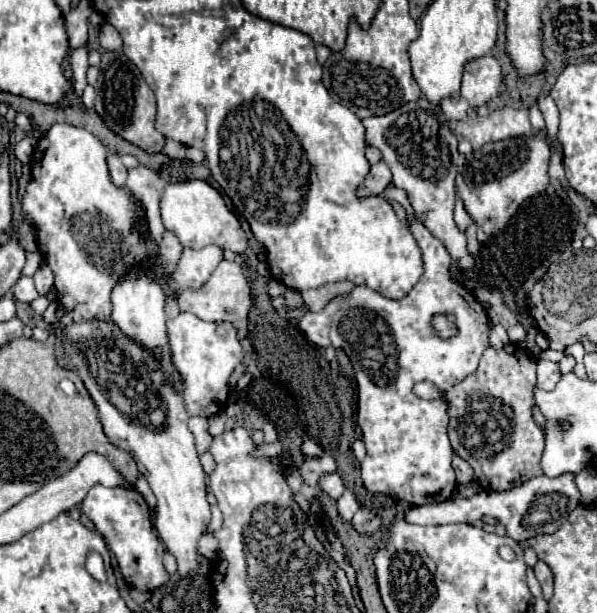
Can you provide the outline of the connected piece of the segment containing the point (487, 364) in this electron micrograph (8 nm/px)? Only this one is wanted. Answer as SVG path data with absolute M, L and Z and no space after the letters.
M488 347L478 369L452 389L470 389L470 399L444 399L448 403L448 437L452 449L476 473L480 487L506 491L532 477L542 475L540 457L544 433L532 419L532 389L536 385L536 363L520 349L520 357L508 347Z

